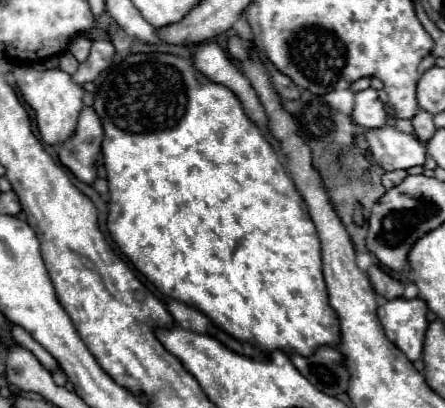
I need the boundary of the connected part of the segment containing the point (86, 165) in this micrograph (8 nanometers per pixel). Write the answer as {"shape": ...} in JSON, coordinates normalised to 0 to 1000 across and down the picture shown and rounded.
{"shape":[[[189,262],[166,331],[130,355],[130,390],[175,444],[207,453],[216,439],[216,390],[225,380],[234,311],[207,262]]]}

